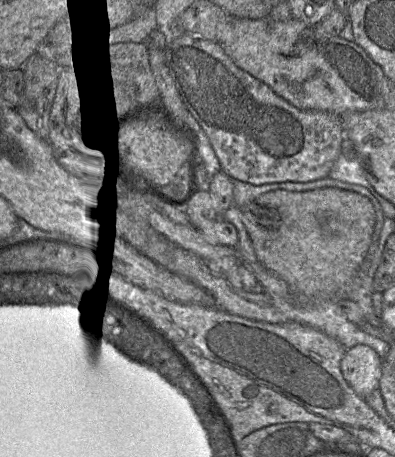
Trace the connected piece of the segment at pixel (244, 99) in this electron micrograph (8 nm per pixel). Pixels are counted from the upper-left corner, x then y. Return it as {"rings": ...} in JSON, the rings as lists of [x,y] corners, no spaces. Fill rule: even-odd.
{"rings":[[[185,32],[172,42],[166,40],[163,50],[165,62],[184,105],[207,134],[221,170],[232,179],[261,185],[286,181],[308,182],[329,175],[341,154],[345,138],[341,116],[296,108],[267,84],[238,67],[216,41]]]}

